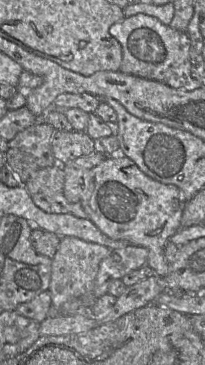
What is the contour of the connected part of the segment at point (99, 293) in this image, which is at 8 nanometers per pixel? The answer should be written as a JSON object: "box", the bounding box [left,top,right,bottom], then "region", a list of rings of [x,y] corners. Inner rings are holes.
{"box":[93,245,148,299],"region":[[[134,245],[112,250],[100,263],[93,287],[94,297],[99,299],[104,296],[114,280],[122,279],[128,273],[147,265],[148,254],[145,247]]]}

